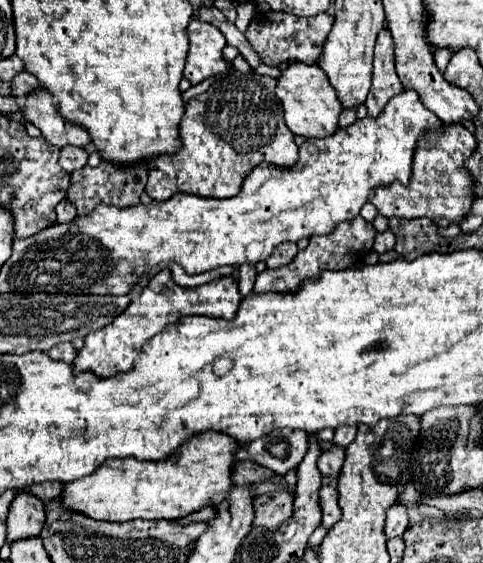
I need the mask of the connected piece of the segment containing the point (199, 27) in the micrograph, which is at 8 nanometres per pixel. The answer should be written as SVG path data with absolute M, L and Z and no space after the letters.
M191 20L189 22L189 56L185 64L185 78L195 86L211 76L225 76L231 70L231 62L223 58L225 36L207 22Z

